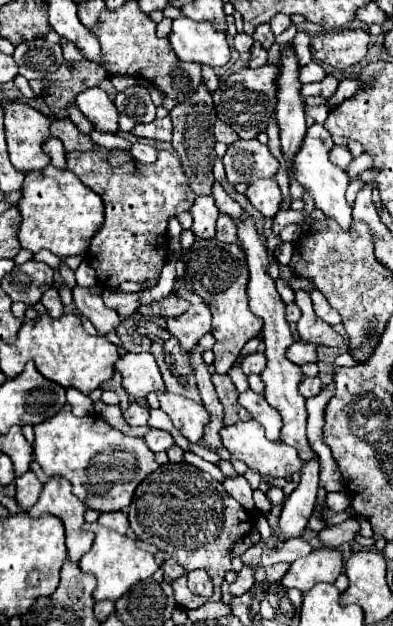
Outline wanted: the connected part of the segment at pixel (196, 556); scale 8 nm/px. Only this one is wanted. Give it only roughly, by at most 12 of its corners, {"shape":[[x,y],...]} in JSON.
{"shape":[[189,463],[145,477],[133,533],[205,569],[213,595],[171,583],[183,609],[221,599],[231,547],[253,531],[247,509]]}

